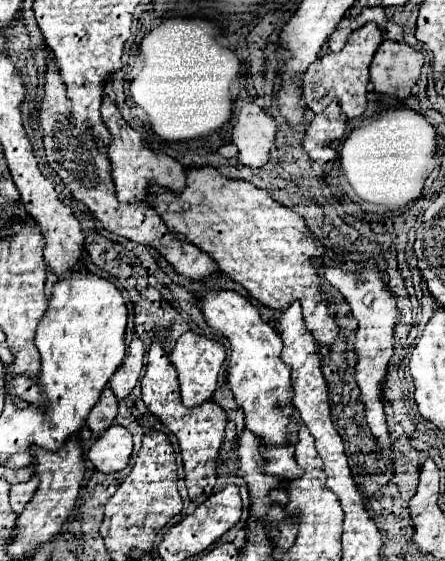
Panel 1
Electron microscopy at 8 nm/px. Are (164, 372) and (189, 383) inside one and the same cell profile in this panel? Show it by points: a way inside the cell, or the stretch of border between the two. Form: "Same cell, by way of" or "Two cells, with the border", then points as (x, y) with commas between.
Two cells, with the border (169, 355), (170, 362), (174, 365), (177, 372), (182, 404), (186, 408), (191, 408), (212, 399)

